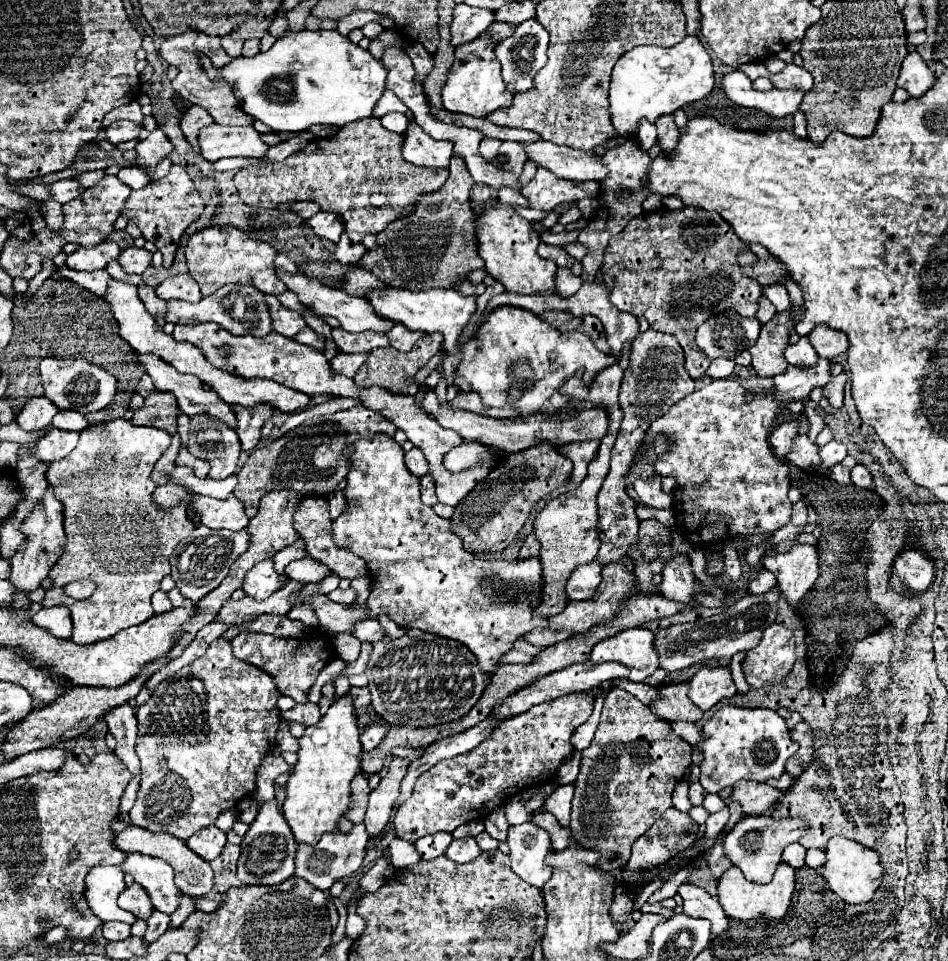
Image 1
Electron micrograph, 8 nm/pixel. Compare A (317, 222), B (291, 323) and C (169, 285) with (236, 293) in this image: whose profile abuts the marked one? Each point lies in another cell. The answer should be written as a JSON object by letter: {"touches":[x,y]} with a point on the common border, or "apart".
{"A":"apart","B":{"touches":[268,311]},"C":{"touches":[185,300]}}

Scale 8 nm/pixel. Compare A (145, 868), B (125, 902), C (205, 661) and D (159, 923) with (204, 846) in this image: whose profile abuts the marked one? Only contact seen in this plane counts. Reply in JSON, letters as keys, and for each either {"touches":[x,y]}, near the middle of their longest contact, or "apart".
{"A":"apart","B":"apart","C":{"touches":[199,830]},"D":"apart"}

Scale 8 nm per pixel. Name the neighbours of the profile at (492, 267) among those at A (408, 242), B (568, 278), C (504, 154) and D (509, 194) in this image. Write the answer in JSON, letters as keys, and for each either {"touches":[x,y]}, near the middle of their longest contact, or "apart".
{"A":{"touches":[477,243]},"B":{"touches":[555,280]},"C":"apart","D":{"touches":[505,203]}}

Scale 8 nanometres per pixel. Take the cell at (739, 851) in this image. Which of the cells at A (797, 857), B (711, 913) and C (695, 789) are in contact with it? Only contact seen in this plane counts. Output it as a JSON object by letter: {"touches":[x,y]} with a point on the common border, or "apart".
{"A":{"touches":[786,846]},"B":"apart","C":"apart"}

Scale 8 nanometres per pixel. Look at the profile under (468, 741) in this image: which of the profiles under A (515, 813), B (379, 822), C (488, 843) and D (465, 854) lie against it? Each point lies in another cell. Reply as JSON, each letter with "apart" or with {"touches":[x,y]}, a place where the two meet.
{"A":"apart","B":{"touches":[399,787]},"C":"apart","D":"apart"}

